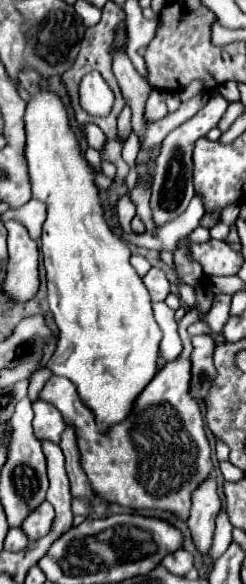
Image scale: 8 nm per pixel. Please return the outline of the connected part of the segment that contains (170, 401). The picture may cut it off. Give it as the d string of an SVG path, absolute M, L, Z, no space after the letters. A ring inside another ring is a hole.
M197 287L197 311L187 311L183 315L183 319L179 321L179 335L181 335L181 343L183 343L183 351L179 353L177 359L173 361L165 361L165 367L155 375L153 383L149 383L145 387L145 391L139 395L139 399L135 401L135 407L131 411L131 415L119 423L115 427L115 431L109 431L109 435L103 435L99 431L99 427L95 425L93 413L83 405L83 401L79 399L73 383L65 377L51 377L47 381L47 385L43 387L43 391L39 393L39 399L45 399L47 403L53 403L61 413L63 413L63 421L65 423L73 423L75 431L77 431L77 443L79 443L79 451L81 451L81 465L83 471L87 473L93 489L109 503L119 503L123 507L129 509L167 509L177 513L179 517L187 519L189 517L189 507L191 507L191 491L207 479L207 475L213 471L211 465L211 449L203 431L203 419L201 419L201 411L199 405L193 401L191 397L191 363L189 363L189 355L191 355L191 337L187 333L187 325L195 323L201 319L201 315L205 315L211 309L213 303L213 291L209 291L207 287Z

